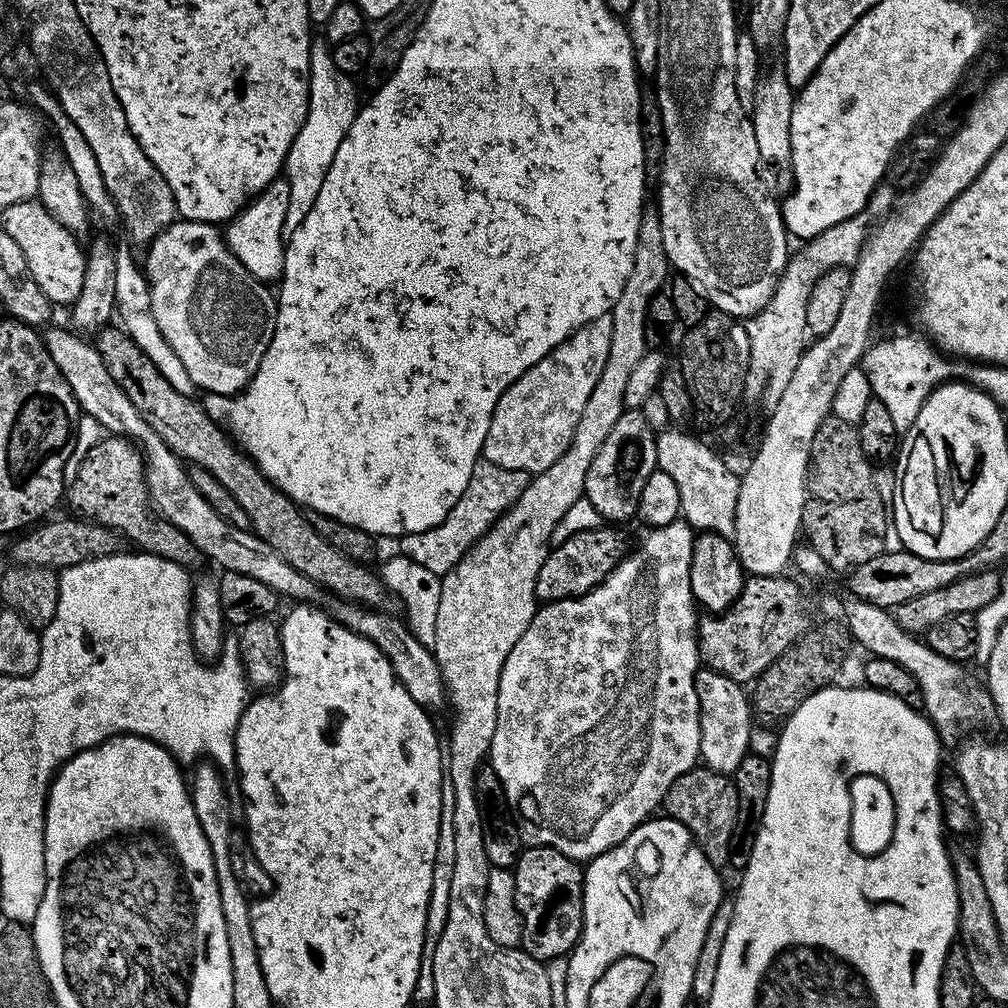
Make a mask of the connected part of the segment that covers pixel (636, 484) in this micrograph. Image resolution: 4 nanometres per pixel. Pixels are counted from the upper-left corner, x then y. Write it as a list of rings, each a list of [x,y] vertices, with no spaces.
[[[626,410],[618,422],[614,422],[614,430],[610,430],[594,462],[590,462],[590,470],[586,470],[583,495],[583,499],[592,503],[594,510],[598,510],[605,521],[616,522],[612,520],[628,520],[636,516],[642,486],[646,486],[646,478],[657,471],[656,438],[657,433],[638,410]]]

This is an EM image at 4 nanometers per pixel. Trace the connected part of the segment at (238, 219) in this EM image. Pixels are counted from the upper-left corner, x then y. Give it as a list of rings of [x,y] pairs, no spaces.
[[[278,178],[263,192],[253,196],[248,205],[230,221],[226,228],[228,249],[246,266],[254,278],[265,282],[279,281],[284,275],[284,246],[286,243],[286,210],[290,206],[290,186],[287,179]]]

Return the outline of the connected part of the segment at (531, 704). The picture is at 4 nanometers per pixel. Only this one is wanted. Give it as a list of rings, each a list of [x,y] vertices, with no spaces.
[[[681,518],[670,522],[670,526],[653,528],[647,534],[649,536],[641,542],[640,548],[634,549],[633,552],[631,549],[624,559],[616,565],[616,569],[597,588],[590,589],[585,596],[571,596],[568,600],[554,600],[537,607],[526,634],[522,634],[522,638],[518,638],[518,642],[514,642],[514,650],[510,650],[510,655],[507,656],[506,662],[502,666],[502,678],[498,682],[498,726],[494,730],[494,738],[492,739],[492,750],[490,753],[492,764],[490,764],[490,768],[500,779],[500,785],[504,788],[504,796],[508,799],[508,811],[515,823],[516,830],[520,833],[520,839],[525,845],[534,848],[553,848],[577,862],[590,861],[606,850],[610,850],[614,845],[622,843],[636,827],[643,824],[645,820],[655,813],[652,812],[655,808],[657,811],[663,805],[664,795],[670,790],[670,786],[674,786],[676,779],[682,774],[686,774],[690,769],[697,767],[700,760],[700,703],[696,693],[696,673],[701,667],[702,661],[700,651],[696,645],[698,605],[693,600],[692,591],[690,590],[690,558],[692,557],[694,529],[687,520]]]

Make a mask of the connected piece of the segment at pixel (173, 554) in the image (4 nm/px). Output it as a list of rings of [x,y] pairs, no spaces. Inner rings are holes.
[[[111,434],[100,439],[89,453],[82,456],[80,469],[76,477],[71,477],[66,500],[72,503],[77,517],[91,520],[106,528],[119,532],[125,541],[128,540],[142,552],[152,556],[161,556],[189,570],[195,569],[196,563],[202,560],[198,546],[178,526],[165,520],[152,506],[148,499],[148,482],[146,479],[146,460],[138,451],[133,441]]]

